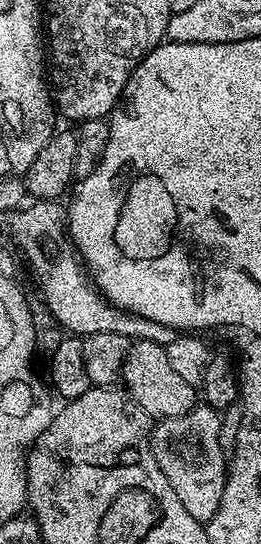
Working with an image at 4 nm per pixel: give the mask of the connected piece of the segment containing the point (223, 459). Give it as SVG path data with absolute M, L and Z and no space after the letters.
M195 405L182 415L157 420L150 433L156 465L168 477L180 505L203 525L220 509L228 470L228 451L222 448L222 419L218 415L221 414L209 405Z

